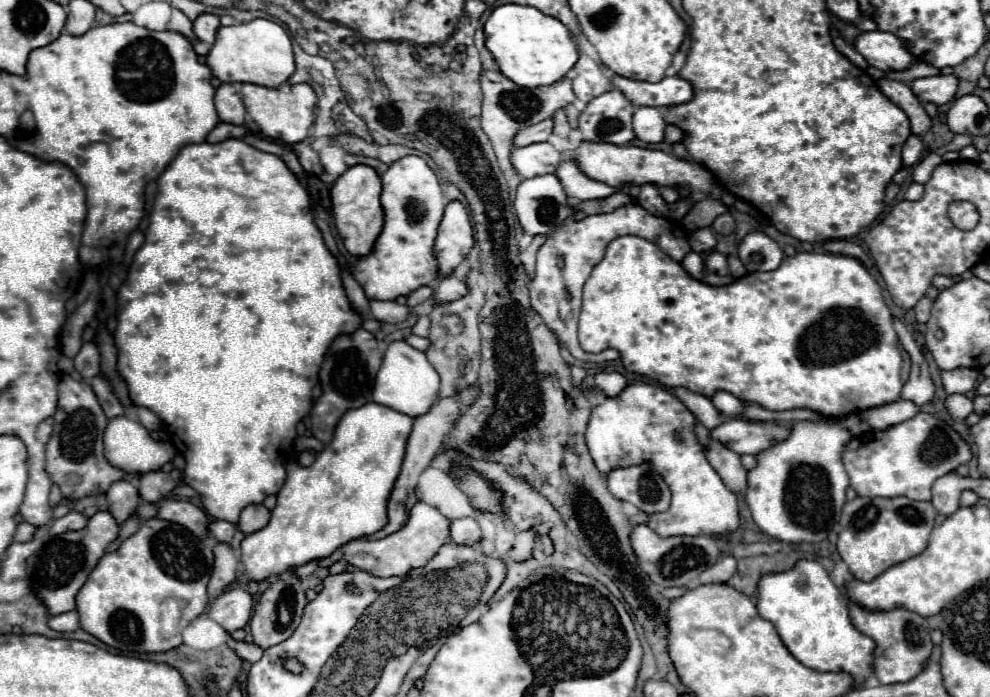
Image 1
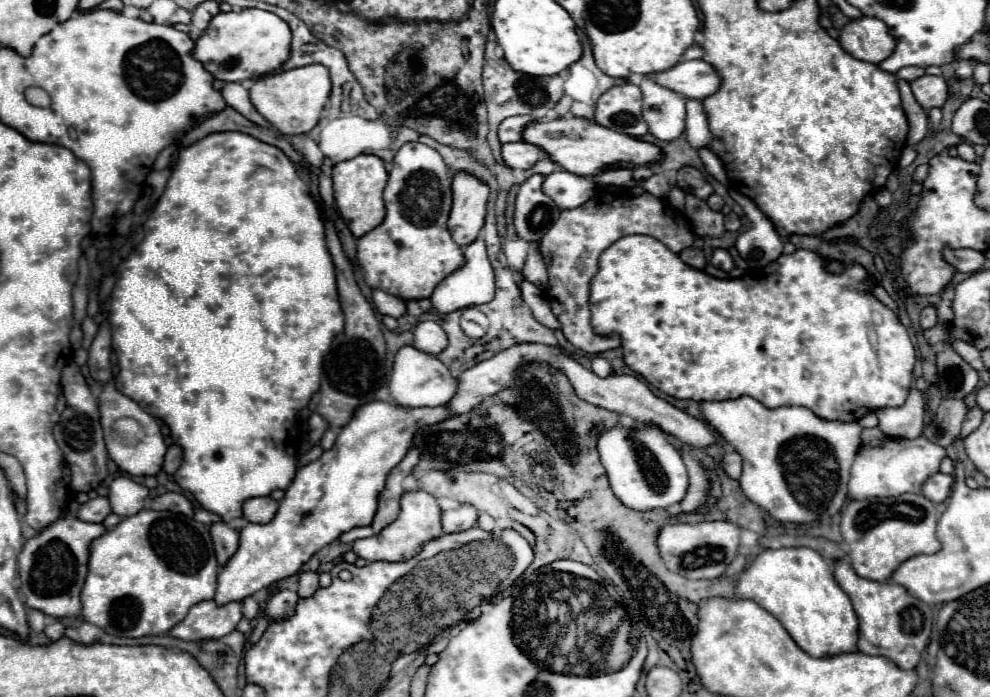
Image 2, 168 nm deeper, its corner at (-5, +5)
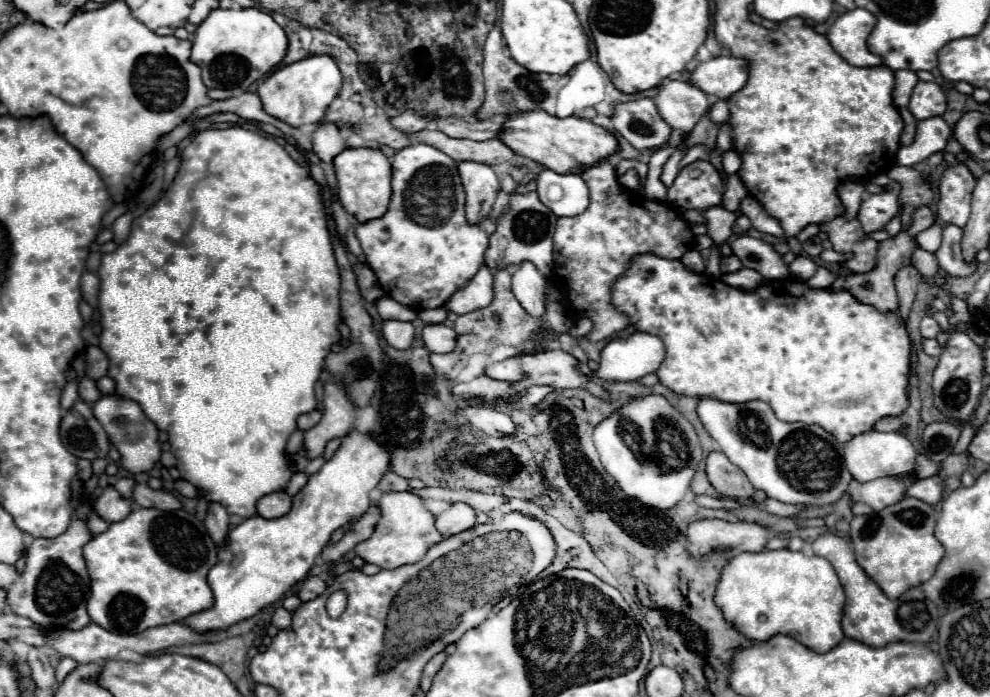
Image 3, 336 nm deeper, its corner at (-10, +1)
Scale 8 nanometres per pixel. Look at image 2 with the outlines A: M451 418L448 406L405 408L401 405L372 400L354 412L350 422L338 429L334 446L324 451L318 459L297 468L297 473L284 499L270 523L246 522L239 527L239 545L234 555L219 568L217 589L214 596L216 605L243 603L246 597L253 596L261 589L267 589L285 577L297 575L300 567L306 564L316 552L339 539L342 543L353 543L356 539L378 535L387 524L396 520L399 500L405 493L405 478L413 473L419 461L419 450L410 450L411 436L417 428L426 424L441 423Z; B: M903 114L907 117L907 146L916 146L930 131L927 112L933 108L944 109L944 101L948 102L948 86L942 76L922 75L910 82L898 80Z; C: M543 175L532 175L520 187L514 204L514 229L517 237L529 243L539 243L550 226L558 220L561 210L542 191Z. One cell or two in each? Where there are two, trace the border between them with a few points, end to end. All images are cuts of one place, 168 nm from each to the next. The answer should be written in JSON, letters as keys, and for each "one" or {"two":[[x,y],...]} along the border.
{"A":{"two":[[409,449],[387,473],[378,492],[377,507],[370,521],[347,530],[339,538]]},"B":{"two":[[910,84],[911,93],[926,112]]},"C":"one"}

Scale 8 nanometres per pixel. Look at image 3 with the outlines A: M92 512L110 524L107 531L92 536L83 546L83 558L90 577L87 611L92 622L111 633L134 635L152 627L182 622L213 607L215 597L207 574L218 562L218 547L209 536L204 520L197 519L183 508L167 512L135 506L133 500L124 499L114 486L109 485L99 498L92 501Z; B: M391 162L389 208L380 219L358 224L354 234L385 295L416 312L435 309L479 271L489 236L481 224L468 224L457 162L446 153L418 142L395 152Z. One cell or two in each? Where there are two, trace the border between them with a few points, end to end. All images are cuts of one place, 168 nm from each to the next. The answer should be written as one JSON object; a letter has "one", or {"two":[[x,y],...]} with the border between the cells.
{"A":{"two":[[135,506],[124,518],[110,524]]},"B":"one"}

